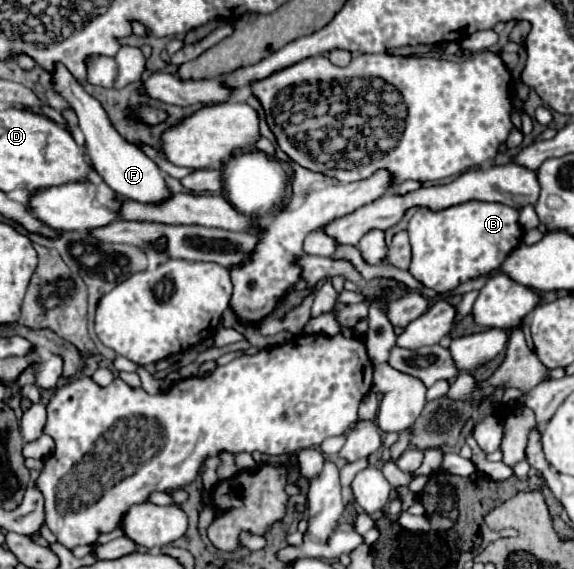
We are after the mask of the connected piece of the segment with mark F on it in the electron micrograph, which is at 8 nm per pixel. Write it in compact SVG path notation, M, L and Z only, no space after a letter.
M63 64L57 66L53 74L53 82L55 82L53 88L61 92L69 102L69 106L75 110L79 118L79 128L85 134L85 144L91 156L91 164L101 174L105 184L111 190L115 190L119 196L129 196L129 200L137 200L139 204L153 204L153 200L169 200L171 190L167 188L163 172L157 168L157 164L151 158L147 158L139 150L139 146L119 136L119 132L109 124L103 106L83 90L83 86L69 74L69 70Z

